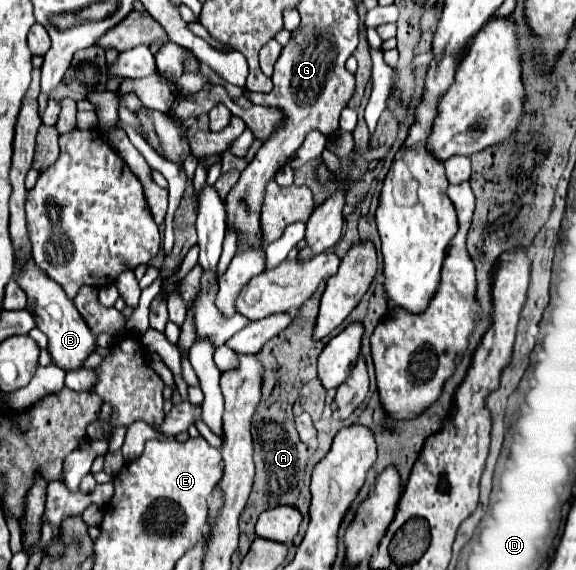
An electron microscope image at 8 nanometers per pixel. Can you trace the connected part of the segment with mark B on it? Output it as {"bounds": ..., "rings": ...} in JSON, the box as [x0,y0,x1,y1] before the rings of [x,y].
{"bounds":[17,263,95,371],"rings":[[[27,263],[27,271],[23,271],[23,275],[19,275],[17,279],[19,287],[27,293],[27,307],[29,311],[35,315],[35,321],[37,321],[37,327],[47,335],[49,339],[49,345],[47,345],[47,351],[51,355],[51,361],[53,365],[57,365],[59,369],[63,371],[75,371],[75,369],[81,369],[85,359],[95,351],[95,335],[91,333],[91,329],[87,327],[87,323],[83,321],[83,317],[79,315],[79,311],[75,309],[73,301],[63,297],[63,289],[47,279],[33,263]]]}

